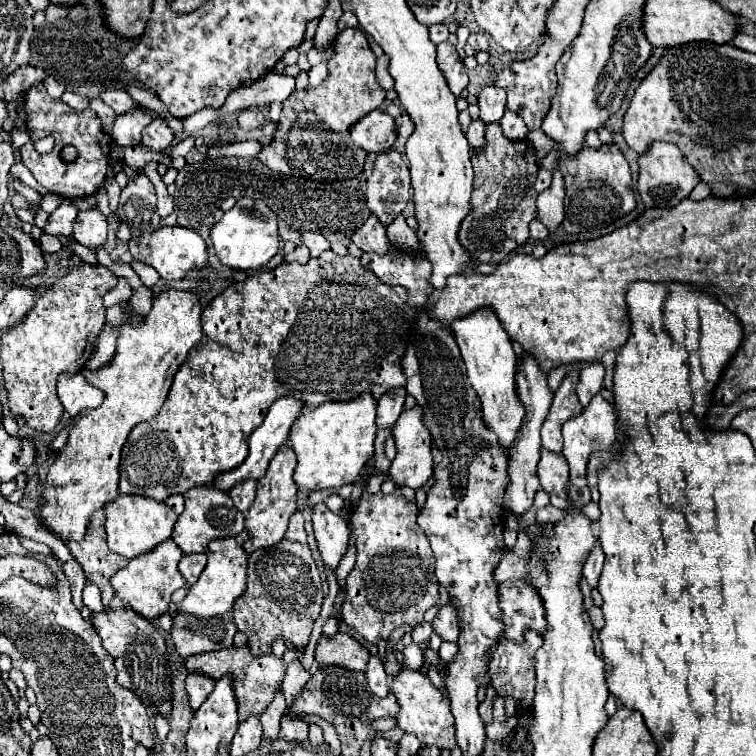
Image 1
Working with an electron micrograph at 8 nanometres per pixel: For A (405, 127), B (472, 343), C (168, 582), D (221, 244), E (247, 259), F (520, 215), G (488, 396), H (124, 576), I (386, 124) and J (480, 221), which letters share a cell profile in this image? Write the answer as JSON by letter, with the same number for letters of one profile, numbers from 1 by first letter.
{"A":1,"B":2,"C":3,"D":4,"E":4,"F":5,"G":2,"H":3,"I":6,"J":5}

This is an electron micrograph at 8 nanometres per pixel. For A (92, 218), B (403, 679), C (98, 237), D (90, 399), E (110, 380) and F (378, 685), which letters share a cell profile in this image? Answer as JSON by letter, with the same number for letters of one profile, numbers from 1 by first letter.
{"A":1,"B":2,"C":1,"D":3,"E":4,"F":5}

